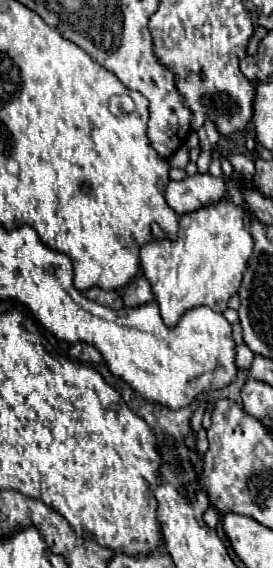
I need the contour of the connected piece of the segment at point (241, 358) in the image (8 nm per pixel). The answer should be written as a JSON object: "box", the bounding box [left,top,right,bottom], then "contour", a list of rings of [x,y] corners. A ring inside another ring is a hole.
{"box":[235,344,255,369],"contour":[[[246,344],[236,346],[235,363],[238,368],[248,369],[250,368],[255,355],[249,349]]]}

